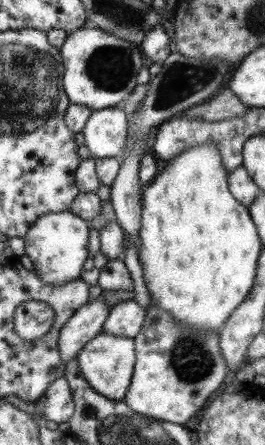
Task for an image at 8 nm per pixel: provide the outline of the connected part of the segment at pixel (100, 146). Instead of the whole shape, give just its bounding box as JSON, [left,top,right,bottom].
[82,108,128,158]

